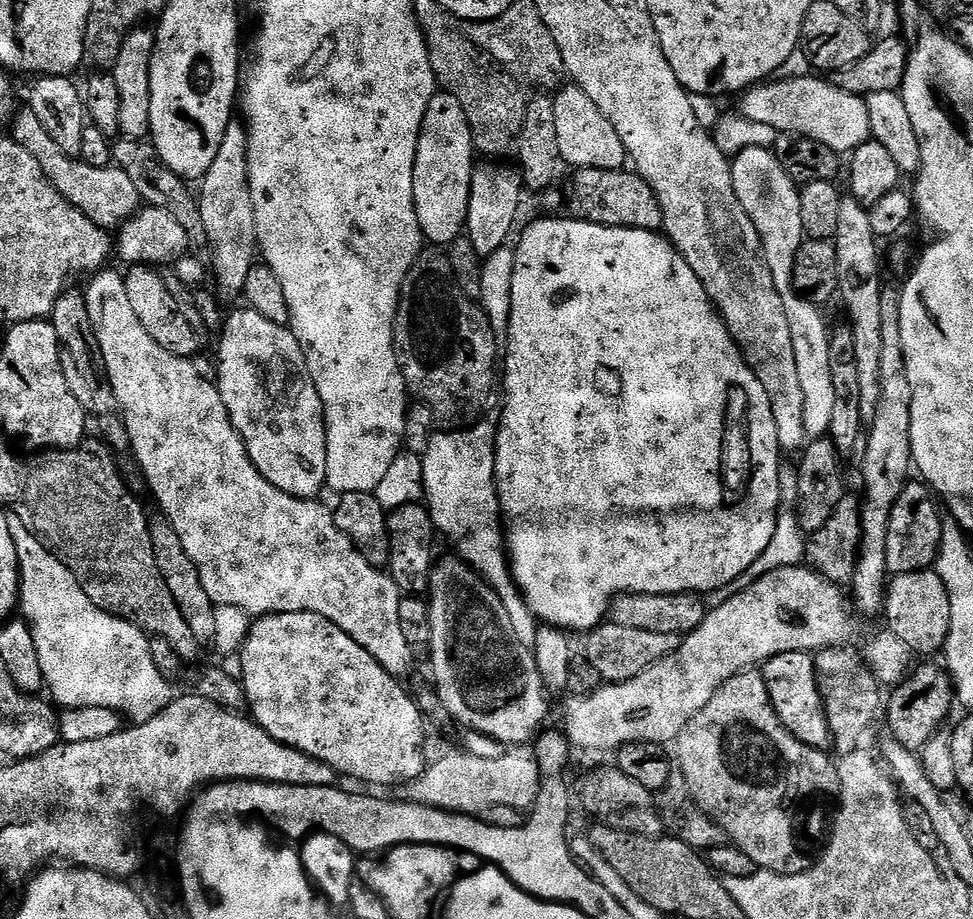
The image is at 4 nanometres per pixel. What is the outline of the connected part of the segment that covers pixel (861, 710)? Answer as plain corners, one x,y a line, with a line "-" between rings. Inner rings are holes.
844,648
825,650
815,657
816,677
820,683
820,693
824,699
824,709
830,722
830,730
835,751
841,757
848,756
861,747
860,739
868,732
868,727
876,720
876,711
881,711
882,685
872,669
859,655

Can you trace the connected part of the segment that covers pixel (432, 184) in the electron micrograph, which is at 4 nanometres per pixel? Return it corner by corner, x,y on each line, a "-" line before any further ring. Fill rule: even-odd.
437,91
432,97
430,106
426,110
426,118
422,122
422,130
418,138
418,154
414,162
414,210
418,214
418,226
429,245
451,246
454,241
465,235
468,227
472,169
477,163
476,144
472,140
470,122
466,122
466,110
462,110
462,102
458,102
458,98
454,98
449,92

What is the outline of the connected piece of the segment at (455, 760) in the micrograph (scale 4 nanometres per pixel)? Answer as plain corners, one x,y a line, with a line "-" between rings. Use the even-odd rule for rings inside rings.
450,752
440,760
435,760
425,769
423,775
409,785
407,792
411,803
424,805
428,808
442,809
456,815
480,816
487,814
491,808
506,806
528,810
540,799
542,770
531,755
528,756
496,756
491,760
488,756
474,756
462,752

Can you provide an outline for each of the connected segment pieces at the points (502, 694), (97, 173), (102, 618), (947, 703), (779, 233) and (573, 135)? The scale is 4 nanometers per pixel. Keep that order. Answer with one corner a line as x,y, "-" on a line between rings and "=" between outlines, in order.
451,554
445,560
437,559
430,573
430,599
428,600
428,609
430,610
430,638
432,639
432,651
430,661
432,660
432,676
436,693
442,698
446,706
449,717
460,724
465,724
468,728
473,728
476,732
481,732
484,736
489,736
492,740
497,740
500,744
528,744
541,735
544,723
548,720
548,699
550,693
544,686
542,674
538,674
538,662
536,661
535,651
529,645
518,642
518,634
514,634
514,626
510,626
510,614
506,614
506,606
502,606
502,598
494,589
486,583
485,580
470,567
468,563
460,559
459,555
=
27,110
15,113
11,121
12,129
10,135
12,139
22,145
34,158
38,158
38,166
42,166
42,174
66,198
70,206
82,210
90,222
94,222
98,227
105,230
119,230
123,228
127,220
132,219
142,207
142,201
138,194
137,187
130,182
130,177
121,170
120,167
99,168
77,162
73,157
67,156
54,141
50,134
46,134
42,122
38,122
38,117
=
6,511
6,526
10,526
20,562
18,608
32,627
38,662
44,667
47,695
64,710
102,706
119,712
121,717
129,716
132,722
149,720
167,708
174,693
168,689
169,681
158,674
154,658
150,658
146,633
94,606
76,575
26,530
18,514
=
924,662
911,673
910,679
891,689
892,697
887,697
888,728
891,739
913,750
924,748
936,732
945,727
944,719
954,708
954,685
952,677
943,667
935,668
932,662
=
751,148
750,150
744,150
742,154
738,154
731,161
732,165
732,177
734,178
734,194
738,194
738,202
742,202
742,210
746,210
746,214
750,218
750,222
754,222
754,230
758,230
758,238
762,242
762,250
764,251
764,257
766,258
766,266
770,266
770,278
774,278
774,286
778,290
778,294
782,298
782,306
786,310
786,322
790,322
790,342
794,342
794,359
798,365
798,383
800,389
802,389
802,422
806,425
806,434
809,441
823,440
828,436
830,430
830,421
834,414
834,385
832,381
832,375
830,374
830,338
832,333
830,331
830,324
824,321
824,316
817,305
812,304
803,296
797,292
796,287
792,279
794,278
794,258
798,258
798,250
804,244
806,239
804,235
804,227
802,226
802,202
800,201
800,188
790,178
790,174
786,174
786,170
782,170
782,162
775,154
775,151
770,148
=
564,86
555,93
552,105
554,118
558,122
558,150
562,150
562,158
569,169
621,171
628,160
628,152
622,146
622,138
618,138
618,130
610,126
610,118
594,106
594,102
582,89
575,86

